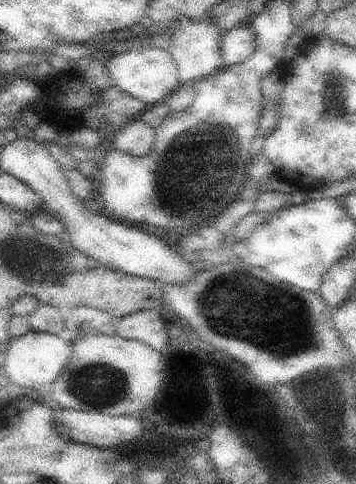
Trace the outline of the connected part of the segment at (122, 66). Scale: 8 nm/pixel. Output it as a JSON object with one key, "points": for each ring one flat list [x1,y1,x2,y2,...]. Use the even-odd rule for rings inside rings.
{"points":[[150,46,132,49,109,57,106,64,106,73,115,86,123,92,134,96,144,102,147,107,161,104,167,101,174,90,179,88,181,83,178,79,178,66,168,50]]}

